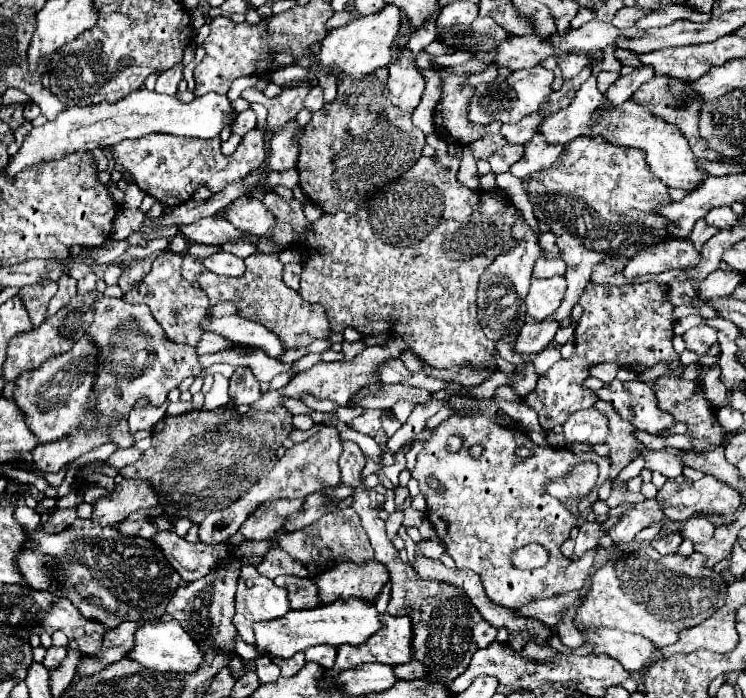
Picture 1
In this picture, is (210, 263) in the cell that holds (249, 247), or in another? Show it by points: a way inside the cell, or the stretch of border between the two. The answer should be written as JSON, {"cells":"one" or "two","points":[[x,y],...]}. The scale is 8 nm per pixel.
{"cells":"two","points":[[221,250],[224,250],[226,253],[232,253],[232,255],[235,255],[236,257],[241,257],[245,260]]}

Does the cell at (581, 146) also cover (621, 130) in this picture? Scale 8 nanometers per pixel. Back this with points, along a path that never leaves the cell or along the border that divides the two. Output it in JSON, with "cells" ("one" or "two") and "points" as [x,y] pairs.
{"cells":"two","points":[[565,144],[573,141],[576,137],[602,137],[602,139],[612,142],[614,145],[641,149],[646,154],[645,160],[650,171],[669,188]]}

